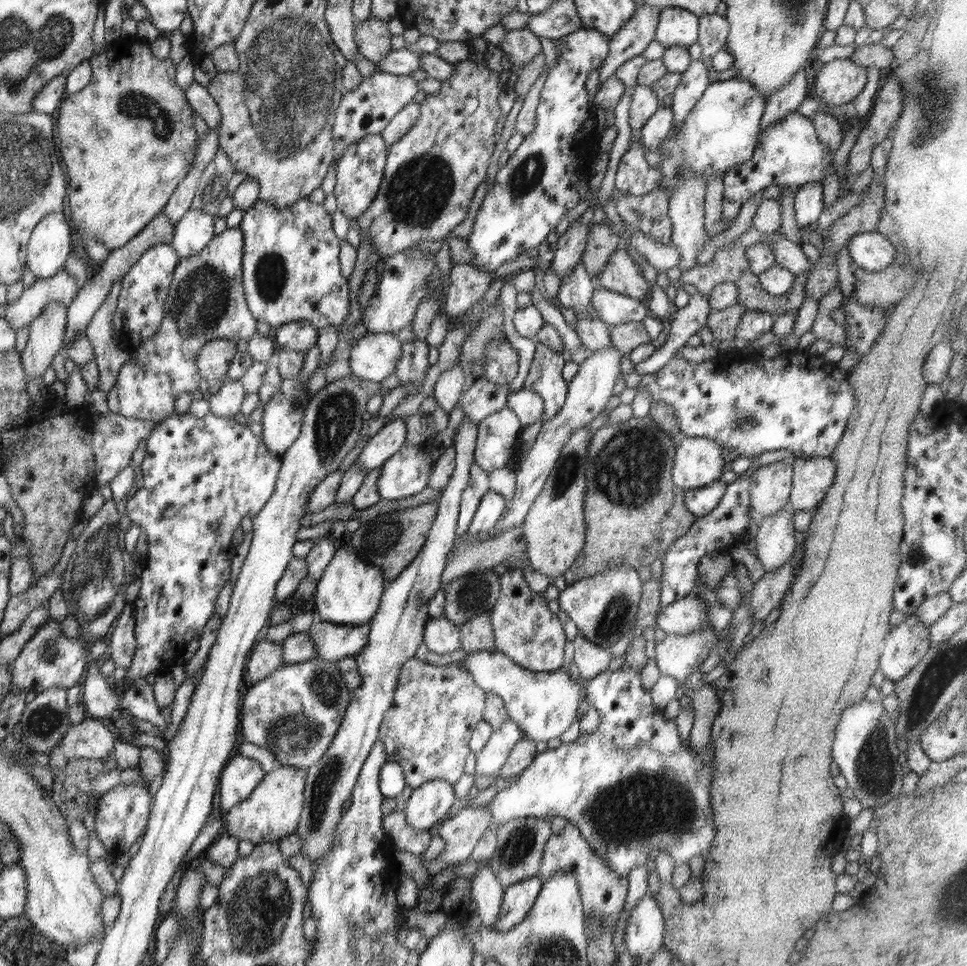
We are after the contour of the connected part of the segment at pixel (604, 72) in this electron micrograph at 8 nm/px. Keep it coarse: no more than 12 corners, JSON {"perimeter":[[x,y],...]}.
{"perimeter":[[637,7],[609,40],[600,83],[652,40],[660,7]]}

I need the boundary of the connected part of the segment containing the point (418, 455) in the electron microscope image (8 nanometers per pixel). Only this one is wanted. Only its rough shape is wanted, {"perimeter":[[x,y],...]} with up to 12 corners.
{"perimeter":[[433,441],[408,445],[380,468],[384,500],[402,500],[428,486]]}

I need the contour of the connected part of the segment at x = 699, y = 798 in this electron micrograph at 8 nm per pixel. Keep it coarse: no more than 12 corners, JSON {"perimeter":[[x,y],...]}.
{"perimeter":[[632,667],[537,753],[491,824],[566,818],[614,875],[706,856],[713,748]]}

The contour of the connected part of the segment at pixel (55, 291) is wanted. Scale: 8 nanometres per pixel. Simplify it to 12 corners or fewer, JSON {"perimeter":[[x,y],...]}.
{"perimeter":[[65,269],[37,278],[4,318],[18,330],[51,302],[67,307],[79,290]]}

